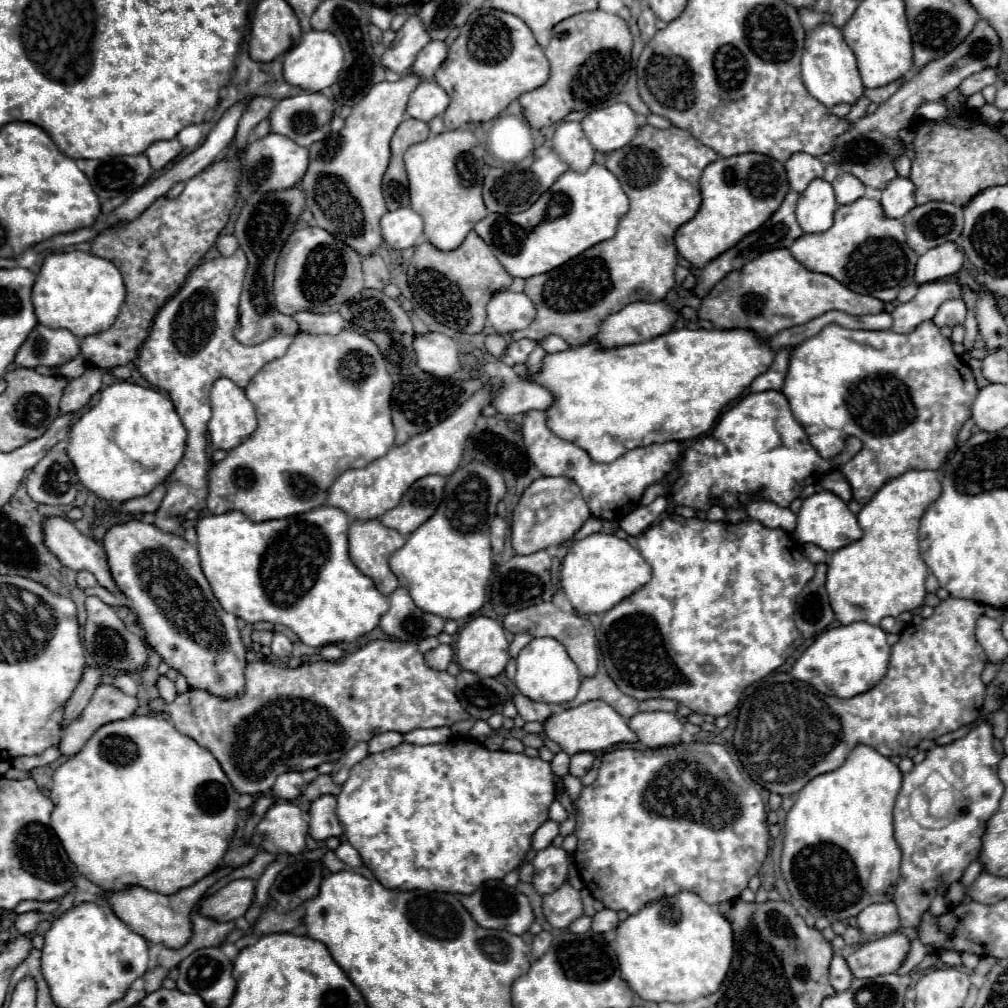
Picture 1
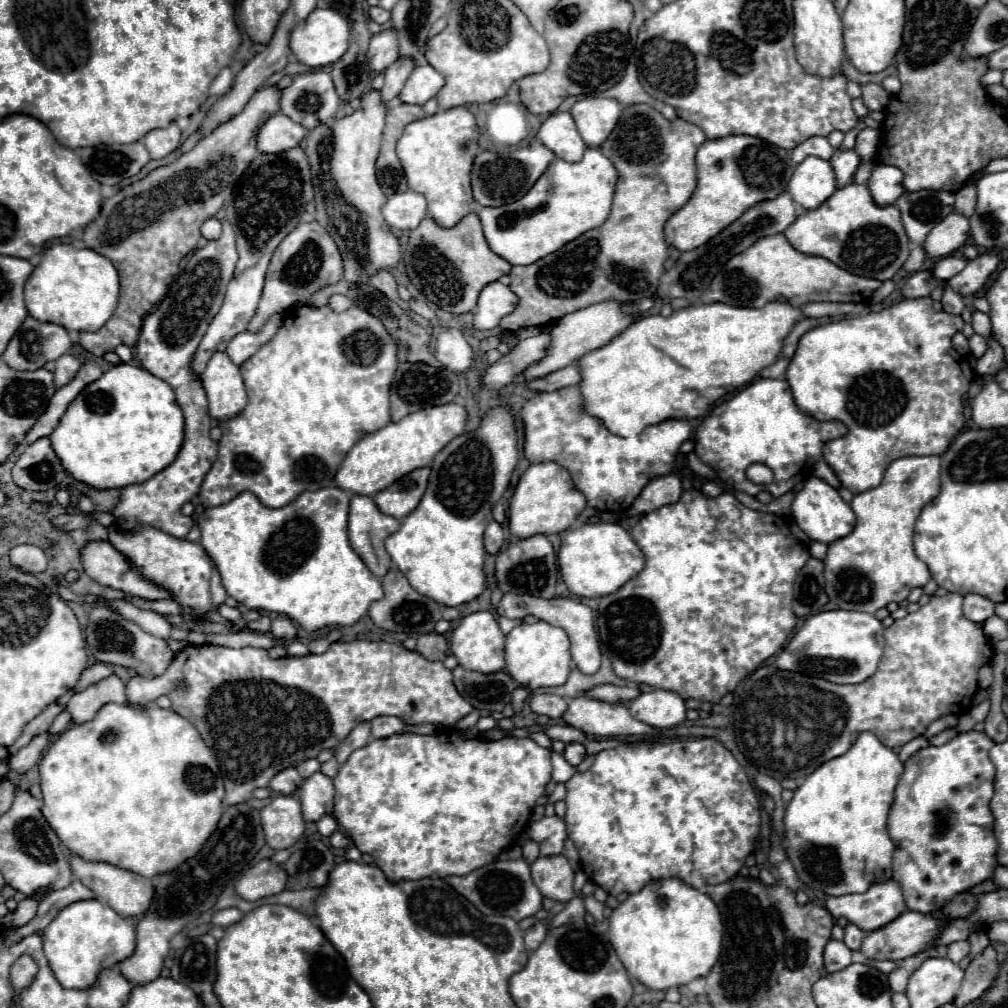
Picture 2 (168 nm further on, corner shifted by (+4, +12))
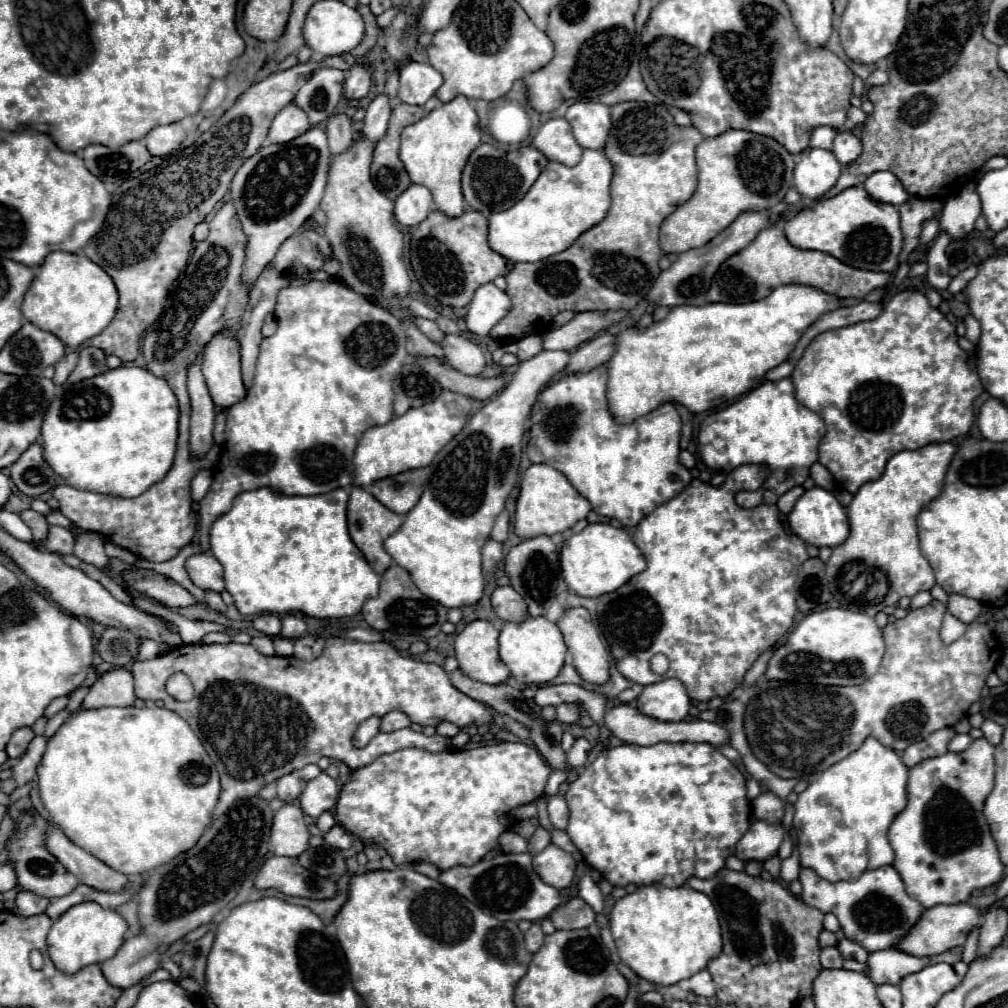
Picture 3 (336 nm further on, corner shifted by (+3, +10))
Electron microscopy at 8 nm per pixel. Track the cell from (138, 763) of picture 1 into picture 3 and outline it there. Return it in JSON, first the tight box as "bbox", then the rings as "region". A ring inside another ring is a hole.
{"bbox":[37,707,219,875],"region":[[[101,707],[101,709],[81,709],[73,713],[59,729],[57,733],[47,741],[47,749],[43,753],[43,759],[37,767],[37,787],[39,787],[39,797],[43,801],[43,807],[49,811],[51,821],[55,821],[73,843],[77,843],[81,849],[89,851],[97,859],[101,859],[105,865],[113,867],[119,873],[125,875],[143,875],[161,863],[169,863],[173,855],[179,855],[181,851],[189,851],[193,843],[203,835],[205,827],[211,823],[211,813],[213,807],[217,805],[219,799],[219,775],[217,767],[213,767],[213,761],[209,759],[203,743],[199,737],[193,733],[189,723],[181,719],[177,713],[165,709],[165,707]]]}

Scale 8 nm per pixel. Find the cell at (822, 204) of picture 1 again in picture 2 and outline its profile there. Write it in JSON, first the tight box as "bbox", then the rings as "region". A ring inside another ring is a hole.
{"bbox":[788,157,834,211],"region":[[[806,157],[794,169],[792,181],[788,183],[788,193],[792,195],[794,203],[806,211],[818,209],[834,191],[834,169],[828,161],[820,161],[818,157]]]}

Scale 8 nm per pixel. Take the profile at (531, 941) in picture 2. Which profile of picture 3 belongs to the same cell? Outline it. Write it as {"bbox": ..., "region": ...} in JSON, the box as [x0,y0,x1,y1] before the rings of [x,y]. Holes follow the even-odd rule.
{"bbox":[525,923,543,953],"region":[[[533,923],[527,931],[525,931],[525,947],[531,951],[531,953],[535,953],[535,951],[539,951],[539,947],[543,945],[543,931],[541,931],[541,925],[539,923]]]}

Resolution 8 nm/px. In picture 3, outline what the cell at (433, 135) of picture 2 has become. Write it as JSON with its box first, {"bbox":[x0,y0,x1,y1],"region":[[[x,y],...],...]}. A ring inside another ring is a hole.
{"bbox":[399,95,481,217],"region":[[[457,95],[453,101],[441,103],[429,115],[413,125],[407,125],[401,131],[399,157],[411,181],[429,187],[429,191],[433,191],[435,207],[439,211],[445,211],[445,215],[453,217],[465,211],[465,199],[461,195],[461,167],[465,167],[465,159],[469,159],[469,155],[473,153],[473,147],[479,145],[481,127],[473,103],[467,97]]]}

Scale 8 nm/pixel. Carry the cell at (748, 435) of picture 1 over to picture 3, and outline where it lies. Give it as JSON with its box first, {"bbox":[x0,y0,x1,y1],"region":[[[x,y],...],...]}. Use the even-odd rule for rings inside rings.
{"bbox":[699,379,825,509],"region":[[[791,379],[763,381],[763,385],[751,389],[735,403],[713,411],[705,417],[699,429],[699,453],[707,467],[741,467],[747,463],[765,463],[771,467],[769,479],[757,491],[739,491],[735,501],[739,507],[751,509],[761,505],[763,491],[775,491],[777,495],[803,485],[809,477],[809,467],[817,461],[817,447],[825,435],[825,423],[807,407],[801,407],[795,399],[795,387]]]}

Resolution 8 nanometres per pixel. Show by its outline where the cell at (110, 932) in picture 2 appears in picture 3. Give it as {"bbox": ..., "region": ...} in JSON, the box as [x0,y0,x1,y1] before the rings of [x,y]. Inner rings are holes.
{"bbox":[47,903,127,973],"region":[[[97,903],[73,905],[53,923],[47,935],[49,957],[57,969],[69,971],[69,973],[79,971],[89,963],[103,963],[105,959],[111,959],[117,953],[117,949],[123,943],[125,931],[127,931],[127,923],[117,911],[103,909]]]}

